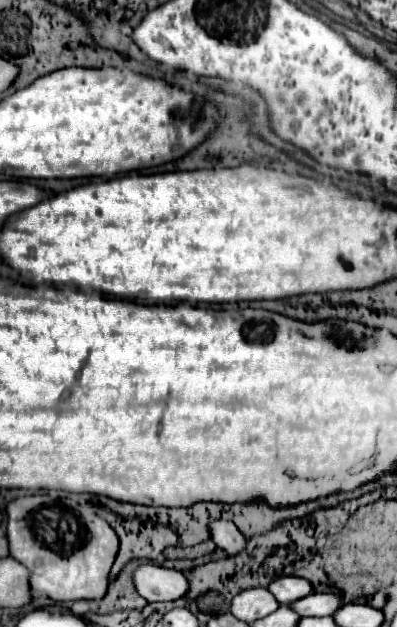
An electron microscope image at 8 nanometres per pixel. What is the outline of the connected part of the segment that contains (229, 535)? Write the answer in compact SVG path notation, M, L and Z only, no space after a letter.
M216 521L214 527L210 527L210 529L214 529L212 541L220 549L224 549L228 555L238 555L240 551L244 551L246 539L240 531L236 531L236 527L230 521Z

